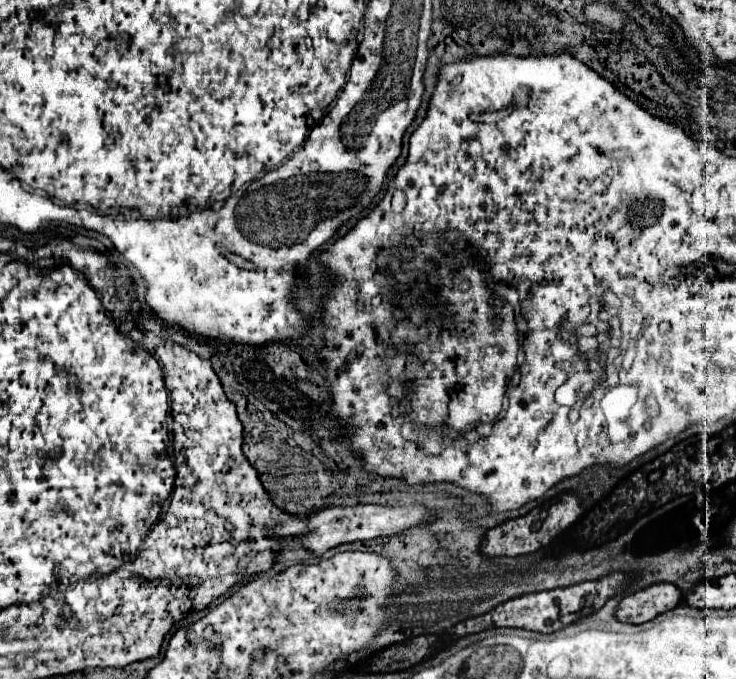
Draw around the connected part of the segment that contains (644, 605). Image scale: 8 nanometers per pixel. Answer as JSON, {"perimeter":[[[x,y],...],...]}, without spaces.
{"perimeter":[[[669,582],[651,584],[643,590],[623,596],[623,600],[617,608],[617,618],[621,622],[643,624],[643,622],[649,622],[655,616],[675,608],[681,600],[683,600],[683,594],[675,584],[669,584]]]}

